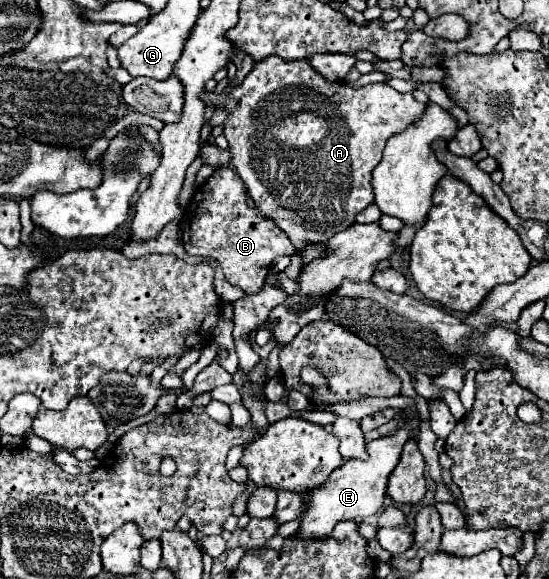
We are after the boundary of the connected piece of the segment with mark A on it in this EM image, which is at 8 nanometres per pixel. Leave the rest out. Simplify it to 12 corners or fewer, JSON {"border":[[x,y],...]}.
{"border":[[305,59],[231,93],[231,165],[297,251],[373,203],[387,139],[425,113]]}

